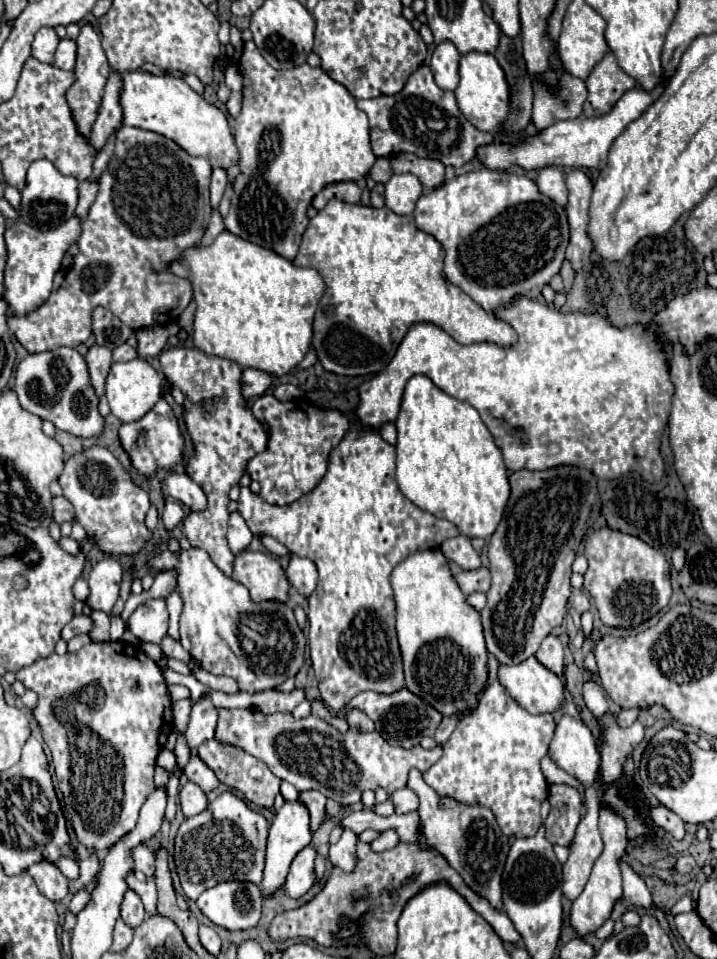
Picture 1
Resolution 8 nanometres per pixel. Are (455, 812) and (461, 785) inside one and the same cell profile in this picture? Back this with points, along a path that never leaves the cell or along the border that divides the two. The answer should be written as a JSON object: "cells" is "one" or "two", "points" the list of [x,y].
{"cells":"two","points":[[433,789],[441,796],[455,799],[458,803],[468,804],[469,806],[478,804],[485,807]]}

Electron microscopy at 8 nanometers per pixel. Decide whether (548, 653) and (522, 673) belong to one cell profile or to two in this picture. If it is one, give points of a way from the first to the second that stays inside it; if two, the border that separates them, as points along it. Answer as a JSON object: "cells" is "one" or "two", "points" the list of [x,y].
{"cells":"two","points":[[534,656],[544,667],[562,677]]}

